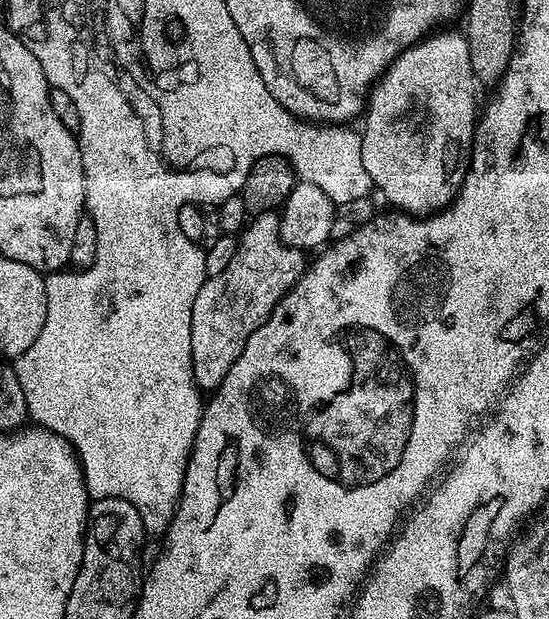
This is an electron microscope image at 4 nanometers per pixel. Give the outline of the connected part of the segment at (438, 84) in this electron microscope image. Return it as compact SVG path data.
M435 30L430 34L418 40L416 44L406 48L405 51L397 56L394 62L383 71L383 75L375 81L370 89L369 95L365 101L365 115L362 117L363 128L361 127L361 162L365 162L365 174L369 174L372 185L388 200L392 209L408 213L416 218L426 217L428 214L434 214L440 208L446 208L459 192L463 184L463 173L469 167L469 157L471 155L471 143L475 140L475 122L477 119L477 104L475 108L475 88L477 81L473 74L473 62L469 58L469 46L467 37L462 31L443 32L444 30Z

